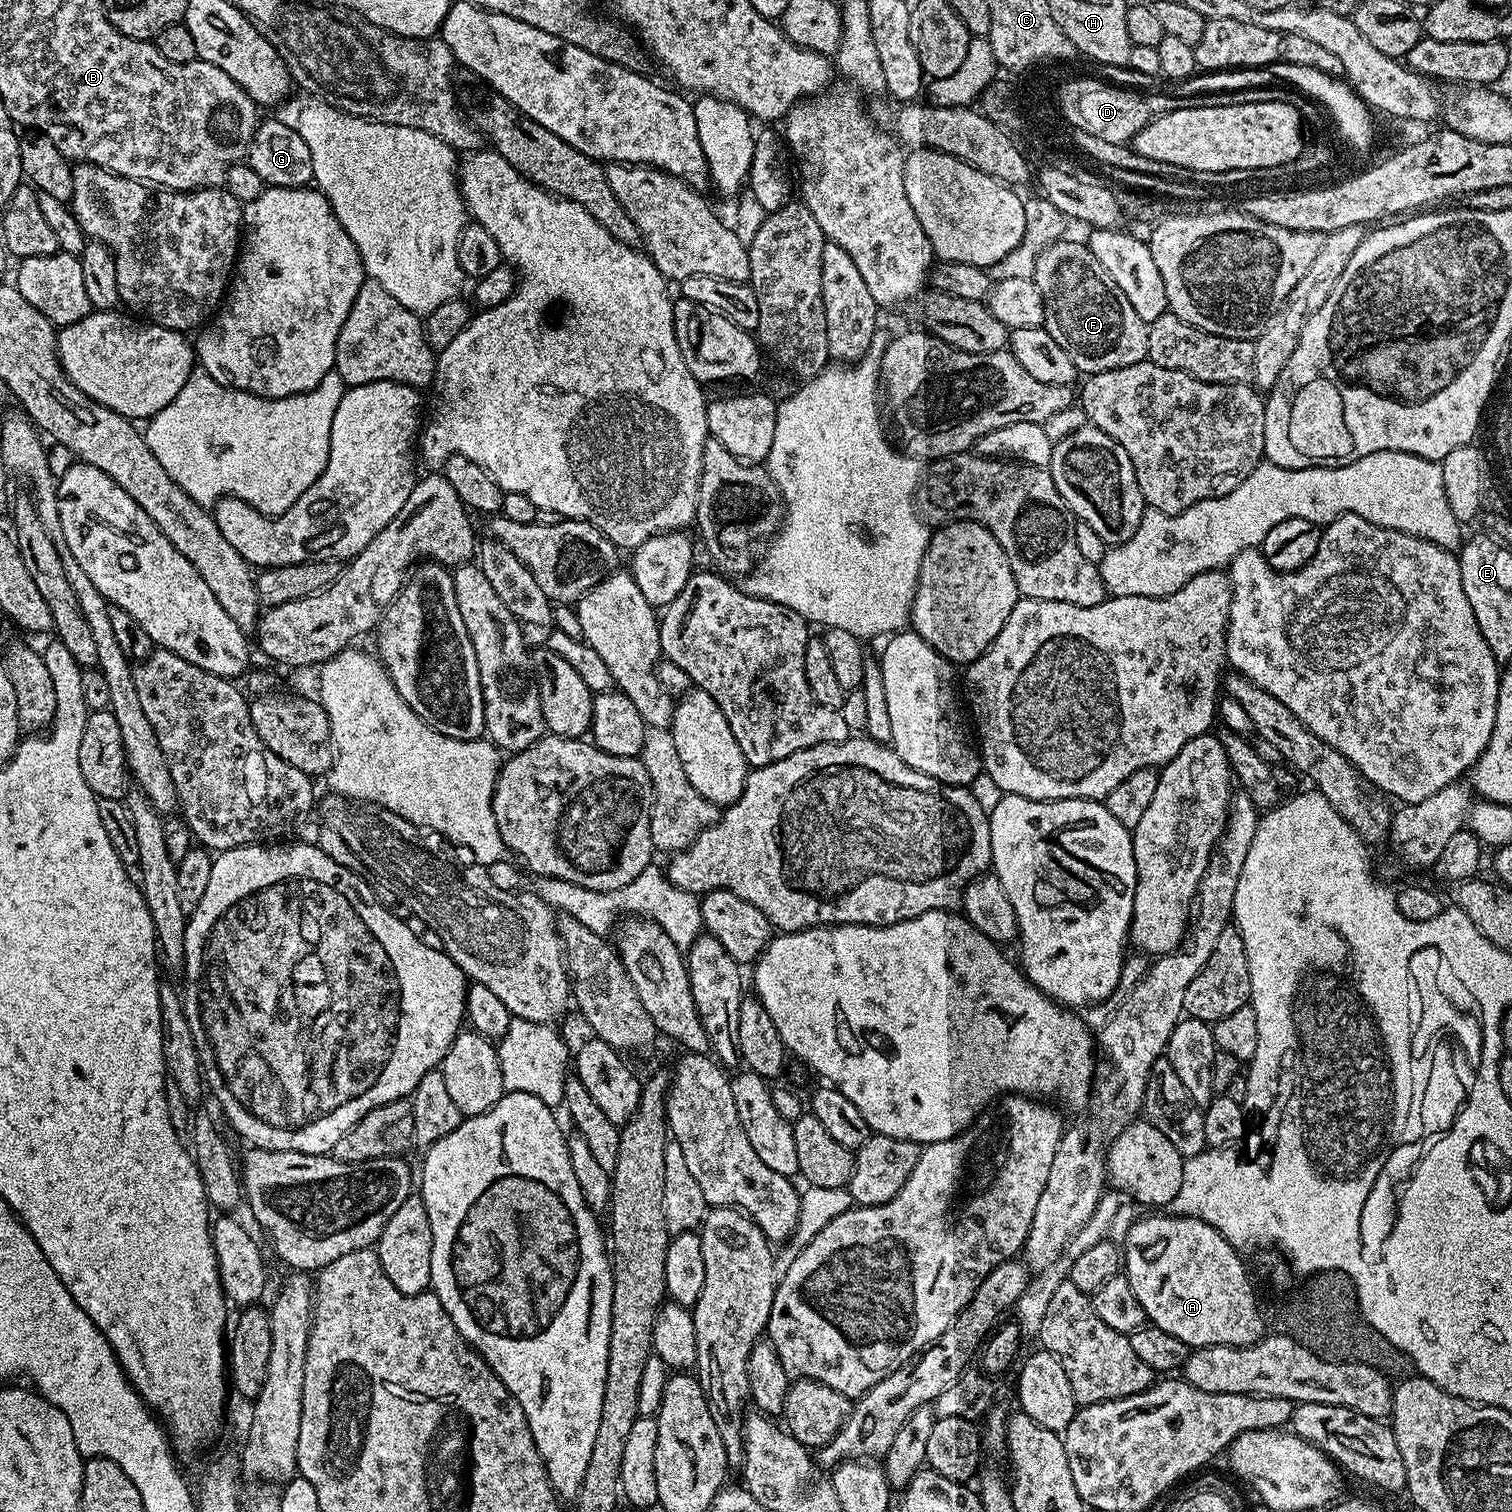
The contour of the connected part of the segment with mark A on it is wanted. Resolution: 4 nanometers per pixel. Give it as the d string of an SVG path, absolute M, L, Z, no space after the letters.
M1141 1215L1122 1241L1122 1272L1130 1289L1141 1303L1147 1319L1166 1334L1182 1338L1189 1349L1210 1348L1213 1344L1253 1344L1265 1335L1266 1325L1256 1309L1252 1277L1248 1275L1241 1254L1214 1226L1198 1216Z

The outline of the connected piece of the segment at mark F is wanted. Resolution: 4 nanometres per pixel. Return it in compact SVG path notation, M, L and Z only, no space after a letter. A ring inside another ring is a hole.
M1064 238L1059 243L1049 243L1036 262L1034 279L1040 293L1044 295L1043 327L1048 329L1054 342L1058 342L1058 346L1070 354L1077 373L1091 374L1125 368L1147 357L1148 325L1142 322L1142 318L1138 318L1134 306L1126 302L1126 294L1118 291L1115 284L1100 271L1096 260L1083 243L1075 244L1070 238Z

